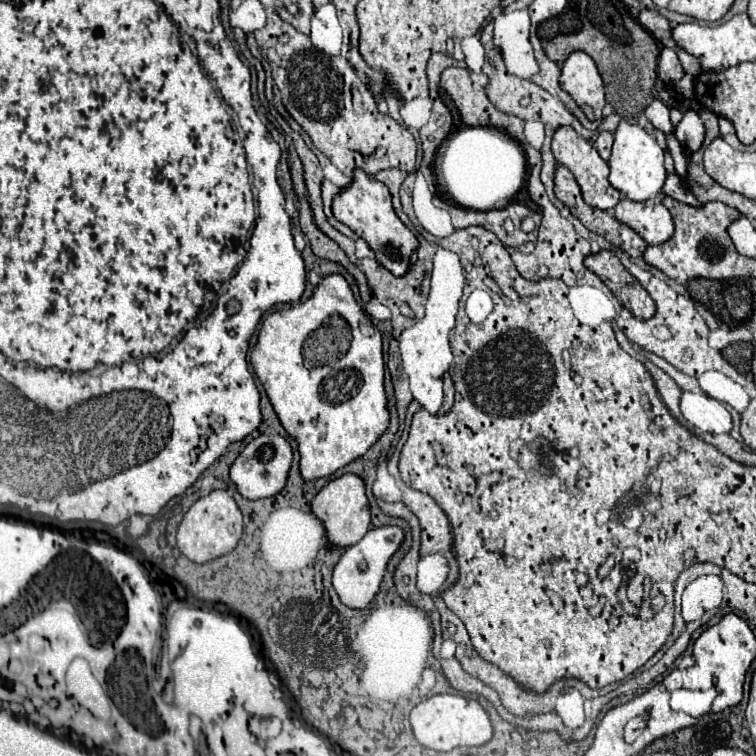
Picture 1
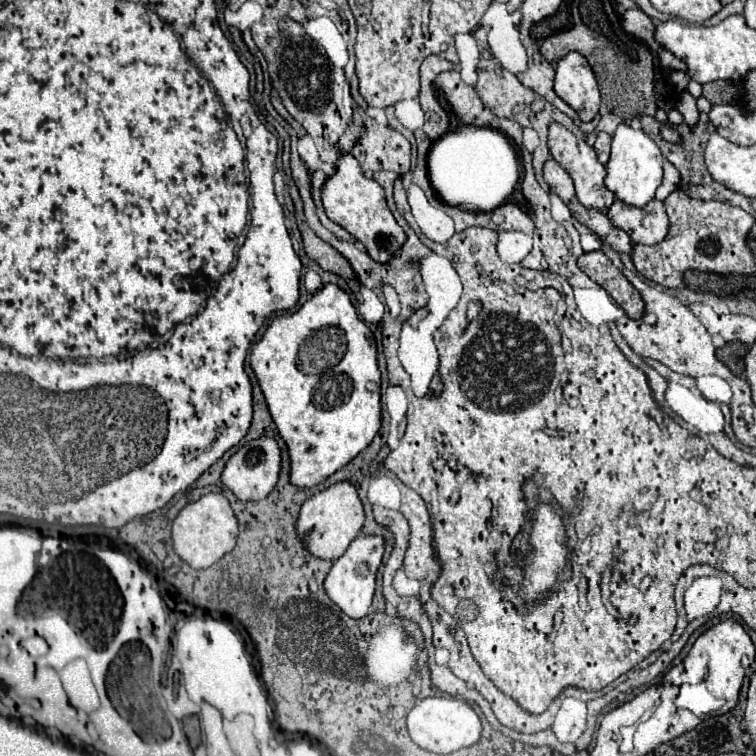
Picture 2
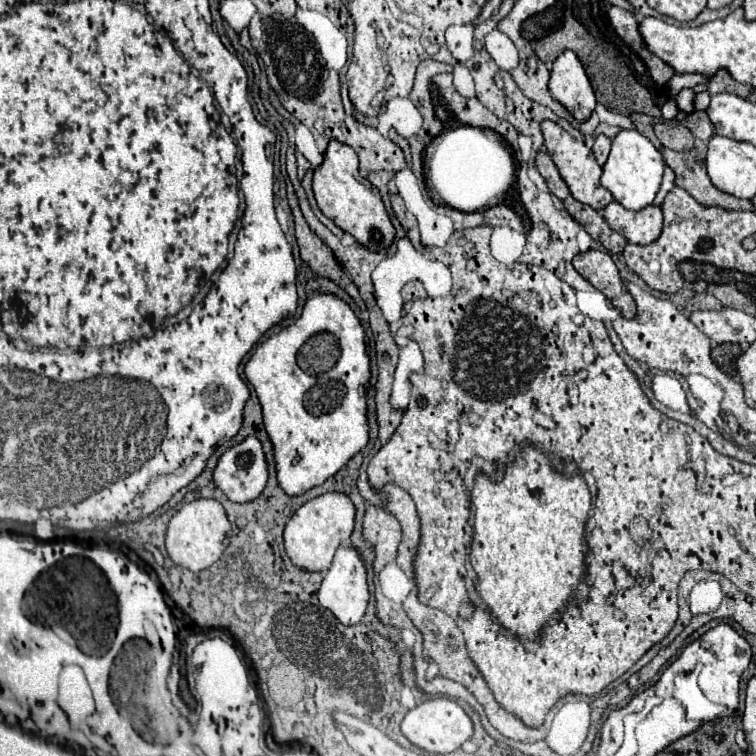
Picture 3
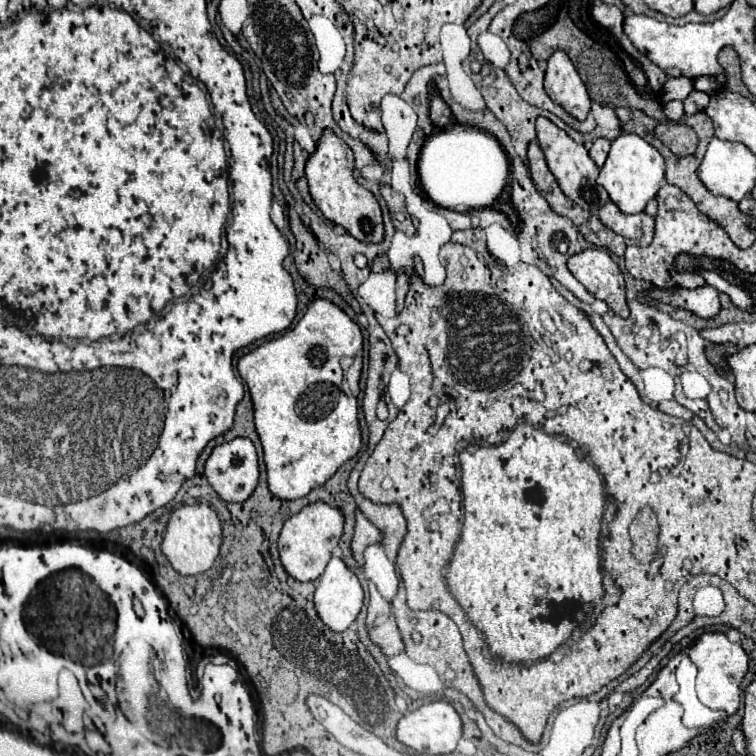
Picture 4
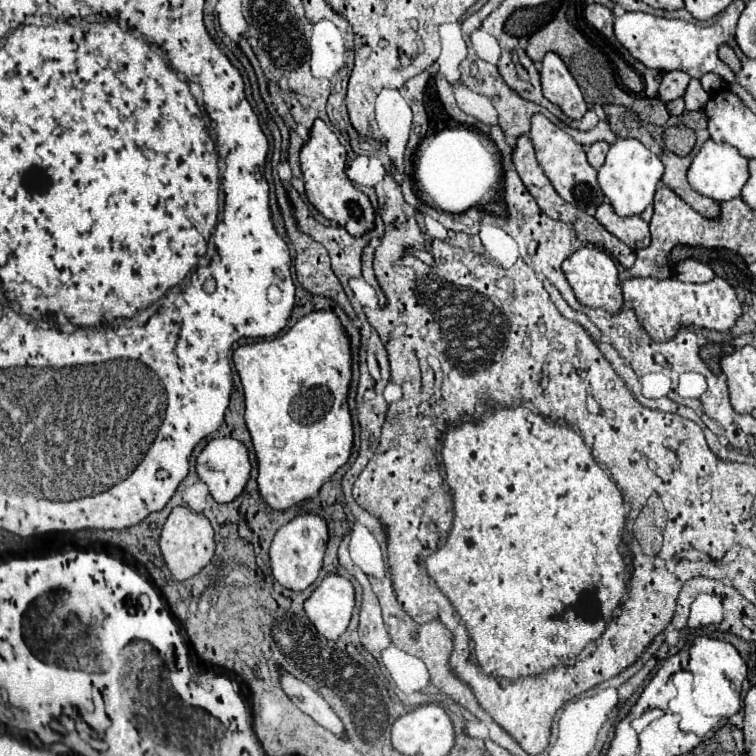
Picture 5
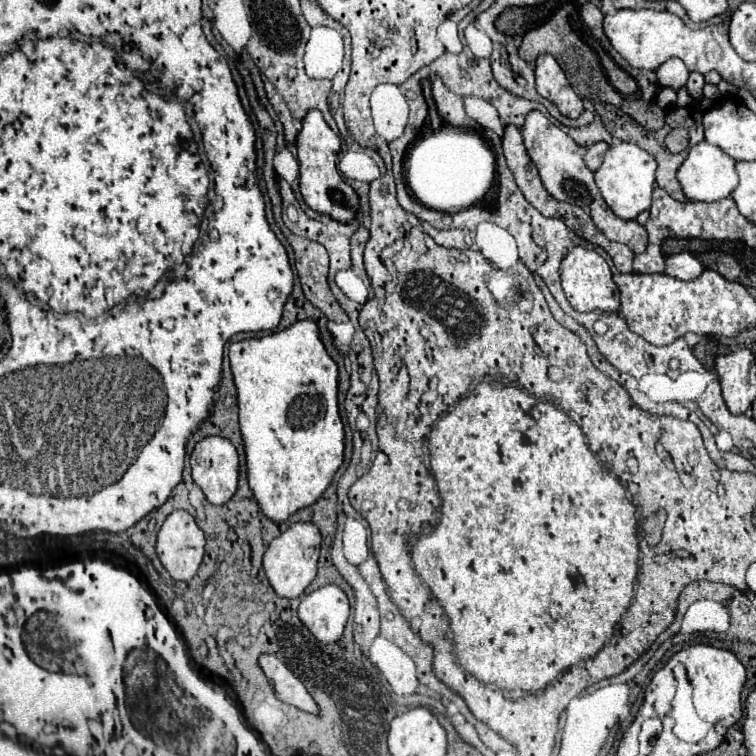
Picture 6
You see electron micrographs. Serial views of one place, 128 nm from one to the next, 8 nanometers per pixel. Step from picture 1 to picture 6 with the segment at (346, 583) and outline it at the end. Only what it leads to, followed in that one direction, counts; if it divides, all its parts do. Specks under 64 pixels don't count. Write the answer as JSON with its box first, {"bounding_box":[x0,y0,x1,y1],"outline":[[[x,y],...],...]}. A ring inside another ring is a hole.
{"bounding_box":[298,584,350,644],"outline":[[[326,584],[300,602],[298,616],[304,626],[324,644],[336,642],[348,622],[350,602],[344,590],[336,584]]]}

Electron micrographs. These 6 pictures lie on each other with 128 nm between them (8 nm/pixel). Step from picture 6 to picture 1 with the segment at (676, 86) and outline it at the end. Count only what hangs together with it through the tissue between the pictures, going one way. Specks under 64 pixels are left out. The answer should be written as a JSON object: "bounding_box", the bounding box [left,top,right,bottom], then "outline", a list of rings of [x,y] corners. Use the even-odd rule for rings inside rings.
{"bounding_box":[676,110,704,154],"outline":[[[688,110],[680,124],[676,126],[676,138],[686,154],[700,150],[704,142],[704,124],[694,110]]]}

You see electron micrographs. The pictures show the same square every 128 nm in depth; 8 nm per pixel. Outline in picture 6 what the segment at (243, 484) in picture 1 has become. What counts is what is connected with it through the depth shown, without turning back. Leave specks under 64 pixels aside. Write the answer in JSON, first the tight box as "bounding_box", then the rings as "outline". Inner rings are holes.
{"bounding_box":[192,436,240,504],"outline":[[[210,436],[196,444],[192,456],[192,478],[202,488],[206,500],[210,504],[226,504],[238,490],[238,476],[240,476],[240,458],[234,444],[222,436]]]}

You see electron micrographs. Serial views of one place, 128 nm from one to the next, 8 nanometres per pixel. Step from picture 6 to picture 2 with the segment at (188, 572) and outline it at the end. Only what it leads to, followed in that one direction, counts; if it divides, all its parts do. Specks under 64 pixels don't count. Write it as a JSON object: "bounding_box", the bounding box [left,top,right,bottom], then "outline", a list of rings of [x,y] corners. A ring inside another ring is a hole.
{"bounding_box":[172,494,238,568],"outline":[[[206,494],[196,502],[190,502],[172,524],[172,546],[174,552],[192,568],[208,568],[218,562],[236,546],[238,520],[222,494]]]}

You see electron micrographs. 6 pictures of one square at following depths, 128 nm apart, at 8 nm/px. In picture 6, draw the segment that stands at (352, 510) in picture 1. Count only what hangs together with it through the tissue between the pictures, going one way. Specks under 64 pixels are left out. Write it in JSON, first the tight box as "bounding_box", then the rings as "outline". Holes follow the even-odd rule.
{"bounding_box":[262,522,322,598],"outline":[[[296,522],[270,542],[262,564],[264,564],[264,572],[266,572],[266,576],[278,596],[298,598],[306,590],[306,586],[314,580],[316,568],[318,568],[320,542],[322,542],[320,530],[312,522]]]}

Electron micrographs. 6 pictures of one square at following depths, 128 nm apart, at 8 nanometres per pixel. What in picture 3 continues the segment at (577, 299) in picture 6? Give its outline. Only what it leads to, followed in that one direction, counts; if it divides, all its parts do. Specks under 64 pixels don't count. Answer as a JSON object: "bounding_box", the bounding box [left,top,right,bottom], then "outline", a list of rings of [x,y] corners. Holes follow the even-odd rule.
{"bounding_box":[572,250,636,318],"outline":[[[588,250],[584,254],[574,256],[572,264],[594,288],[604,292],[606,298],[612,300],[612,304],[622,312],[624,318],[636,316],[636,302],[632,300],[628,288],[624,286],[610,254],[602,250]]]}

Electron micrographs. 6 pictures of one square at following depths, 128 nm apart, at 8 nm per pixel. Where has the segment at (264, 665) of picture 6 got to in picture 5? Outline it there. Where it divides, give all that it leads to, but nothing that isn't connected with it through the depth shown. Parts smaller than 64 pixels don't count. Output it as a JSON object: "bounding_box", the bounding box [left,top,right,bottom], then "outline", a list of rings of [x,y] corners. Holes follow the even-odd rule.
{"bounding_box":[280,672,346,738],"outline":[[[282,672],[280,676],[282,680],[282,688],[284,692],[290,696],[290,700],[302,710],[306,712],[310,718],[314,718],[320,726],[324,726],[326,730],[330,730],[332,734],[336,734],[338,738],[346,738],[346,728],[340,720],[340,716],[330,708],[330,704],[318,694],[314,692],[306,682],[296,680],[294,676],[290,676],[288,672]]]}

